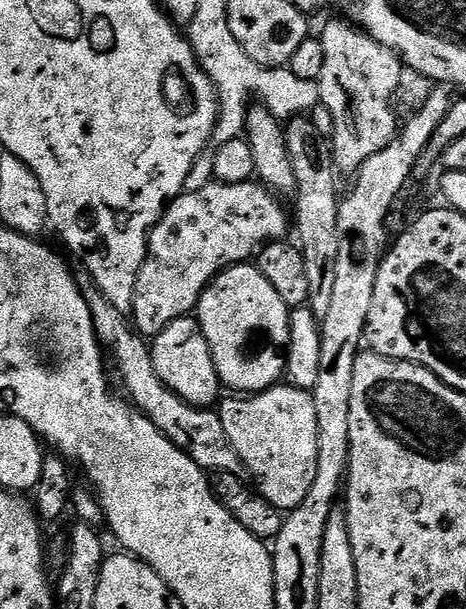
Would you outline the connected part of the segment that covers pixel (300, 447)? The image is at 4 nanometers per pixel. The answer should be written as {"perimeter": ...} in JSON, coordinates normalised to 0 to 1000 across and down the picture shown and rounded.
{"perimeter":[[[590,632],[571,642],[536,645],[526,652],[494,654],[502,655],[474,657],[466,678],[472,691],[481,691],[481,711],[489,711],[489,724],[498,737],[515,750],[532,780],[536,773],[534,785],[543,798],[575,824],[592,829],[592,836],[601,836],[607,842],[633,839],[644,823],[661,816],[661,803],[670,803],[670,783],[678,783],[682,698],[672,647],[648,642],[639,635]]]}

